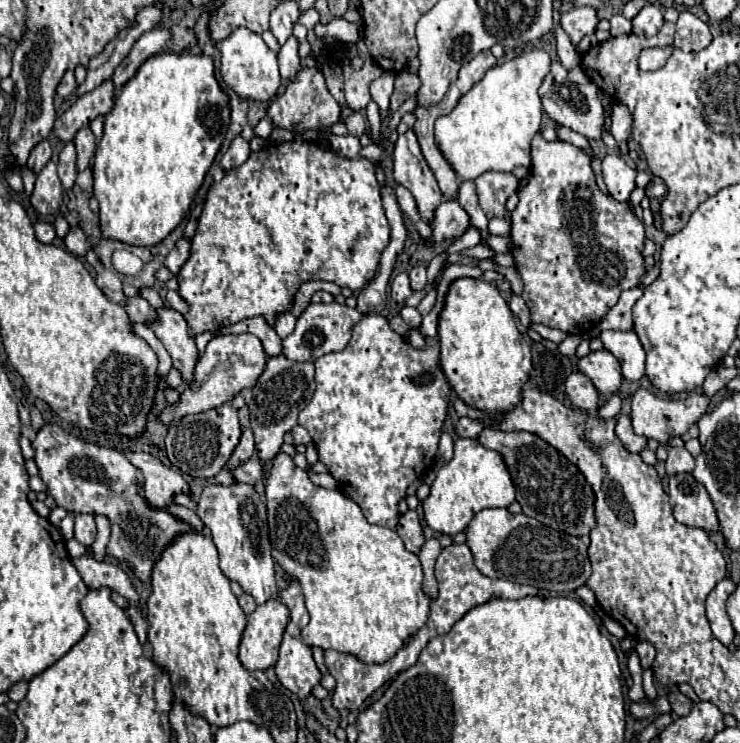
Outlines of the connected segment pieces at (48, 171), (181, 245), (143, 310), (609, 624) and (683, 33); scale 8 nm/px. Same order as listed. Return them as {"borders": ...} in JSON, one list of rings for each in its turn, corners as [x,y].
{"borders":[[[[50,161],[36,177],[34,191],[30,193],[30,203],[40,215],[56,215],[62,205],[62,197],[64,189],[56,173],[56,163]]],[[[180,239],[174,251],[170,251],[170,255],[166,257],[164,265],[176,275],[182,269],[182,265],[188,261],[188,257],[190,257],[190,239]]],[[[134,297],[134,299],[128,299],[126,303],[124,303],[124,307],[126,307],[126,311],[128,311],[128,315],[130,315],[130,319],[134,321],[134,323],[154,323],[154,321],[158,321],[158,313],[156,313],[156,309],[146,301],[146,299],[142,299],[142,297]]],[[[606,615],[606,617],[602,619],[602,623],[604,623],[604,627],[608,629],[608,633],[610,633],[610,635],[614,635],[614,637],[618,637],[618,639],[622,639],[622,637],[626,635],[624,627],[622,627],[618,621],[614,621],[612,617],[608,617],[608,615]]],[[[682,11],[676,21],[674,47],[682,51],[702,51],[712,43],[712,33],[708,23],[690,11]]]]}

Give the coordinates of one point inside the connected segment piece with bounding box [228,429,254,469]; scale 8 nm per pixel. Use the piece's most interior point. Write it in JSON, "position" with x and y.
{"position":[243,452]}

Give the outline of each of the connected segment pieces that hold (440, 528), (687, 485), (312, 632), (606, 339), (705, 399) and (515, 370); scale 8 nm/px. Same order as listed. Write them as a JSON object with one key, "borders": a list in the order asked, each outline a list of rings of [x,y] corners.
{"borders":[[[[456,439],[454,457],[436,471],[430,495],[422,501],[424,521],[430,529],[446,535],[458,535],[468,527],[472,517],[488,507],[508,507],[516,497],[514,483],[506,471],[502,455],[482,447],[476,439]]],[[[690,473],[674,475],[668,485],[668,495],[678,523],[710,533],[720,531],[712,499],[708,497],[704,485],[700,485]]],[[[284,451],[272,461],[266,483],[266,503],[272,555],[282,565],[286,579],[296,577],[302,585],[306,609],[310,613],[310,623],[302,629],[302,639],[308,647],[350,653],[362,663],[386,663],[426,625],[432,597],[422,589],[424,571],[418,555],[406,551],[394,529],[368,523],[362,509],[352,499],[336,489],[330,491],[314,485],[308,473],[298,469],[294,459]]],[[[602,331],[604,349],[610,351],[622,365],[622,375],[628,381],[644,377],[644,351],[634,331]]],[[[638,389],[632,397],[632,427],[636,435],[642,435],[646,439],[654,439],[660,445],[666,445],[672,437],[682,437],[690,425],[698,423],[698,419],[710,409],[712,399],[704,393],[688,393],[688,395],[676,395],[676,397],[658,397],[646,389]]],[[[456,279],[446,295],[438,323],[440,367],[458,397],[486,413],[512,411],[522,401],[522,385],[530,377],[530,345],[520,335],[506,299],[484,279]]]]}

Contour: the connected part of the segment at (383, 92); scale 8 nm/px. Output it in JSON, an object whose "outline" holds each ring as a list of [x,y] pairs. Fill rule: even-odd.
{"outline":[[[386,71],[380,79],[376,79],[372,89],[372,97],[379,106],[381,116],[384,117],[389,114],[390,95],[392,95],[392,87],[394,87],[394,73]]]}

